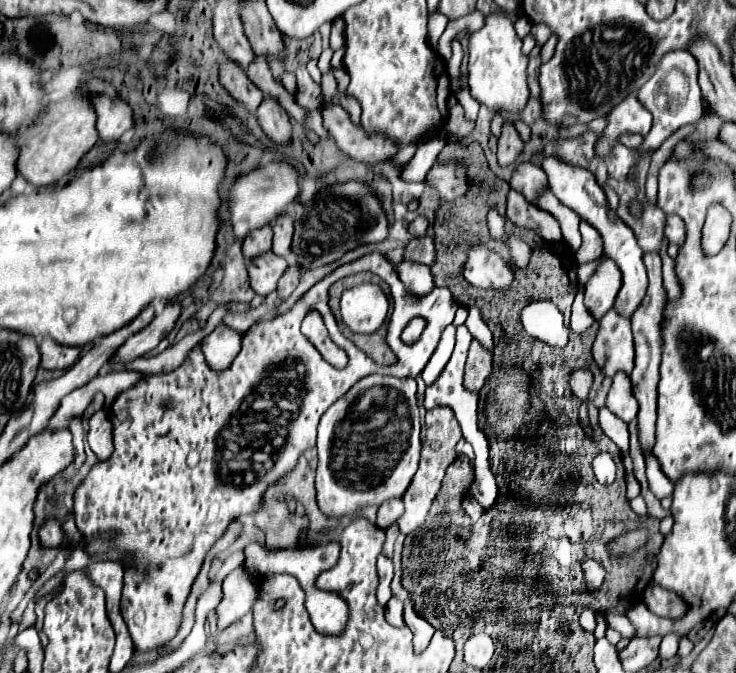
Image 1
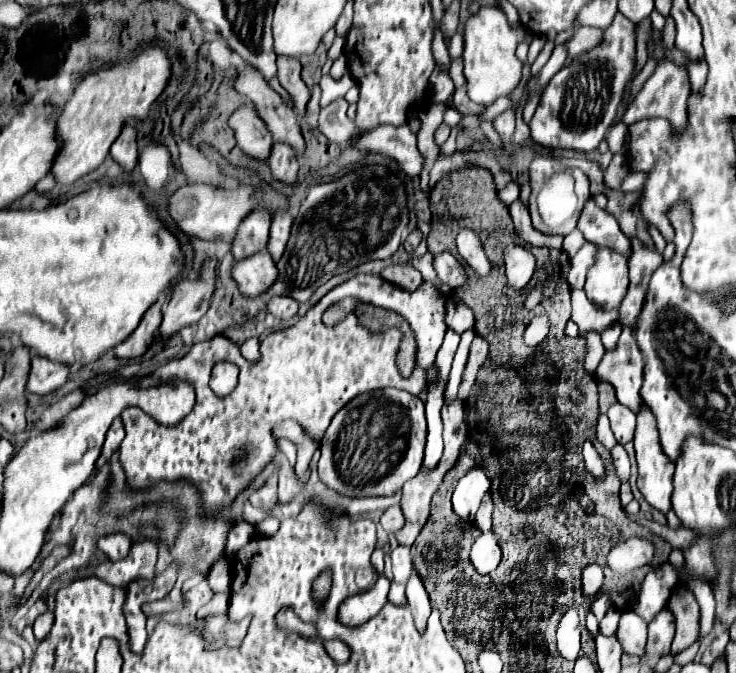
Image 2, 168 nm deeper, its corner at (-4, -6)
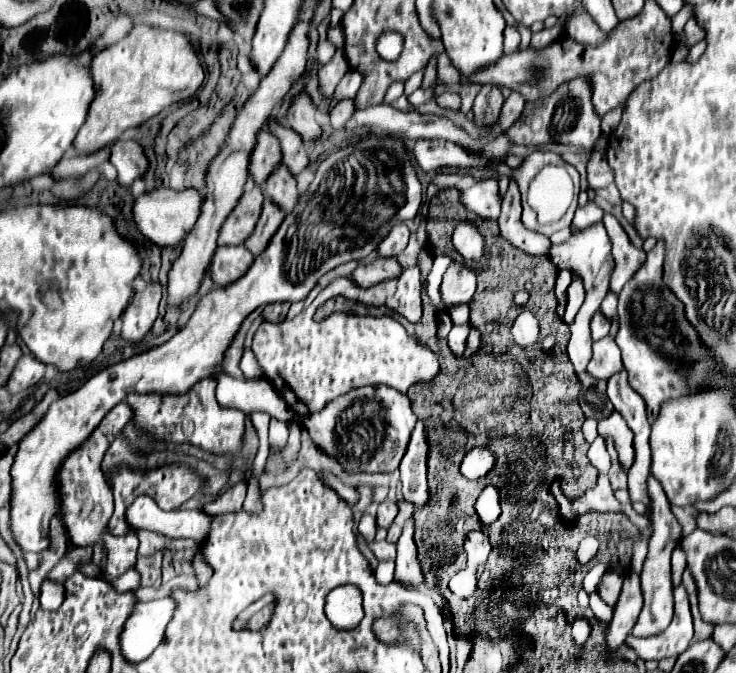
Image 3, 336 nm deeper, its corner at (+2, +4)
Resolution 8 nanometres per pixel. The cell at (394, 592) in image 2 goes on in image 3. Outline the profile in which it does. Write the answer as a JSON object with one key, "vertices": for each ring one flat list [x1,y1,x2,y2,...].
{"vertices":[[381,560,379,566,375,568,375,578,379,584,389,584,393,582,393,572,395,572,395,562]]}

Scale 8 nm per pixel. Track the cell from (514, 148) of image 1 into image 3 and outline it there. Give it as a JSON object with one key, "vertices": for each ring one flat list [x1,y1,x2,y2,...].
{"vertices":[[483,84,477,98,475,98,475,104,473,104,473,112,475,112,473,122,479,128,493,124,497,120,497,116,499,116,501,106,503,106,503,94,501,94,499,86]]}

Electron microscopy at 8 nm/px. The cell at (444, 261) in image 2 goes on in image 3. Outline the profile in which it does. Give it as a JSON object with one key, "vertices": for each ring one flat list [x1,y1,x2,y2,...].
{"vertices":[[453,262,441,282,441,302,445,308,469,304,475,294,475,272,459,262]]}

